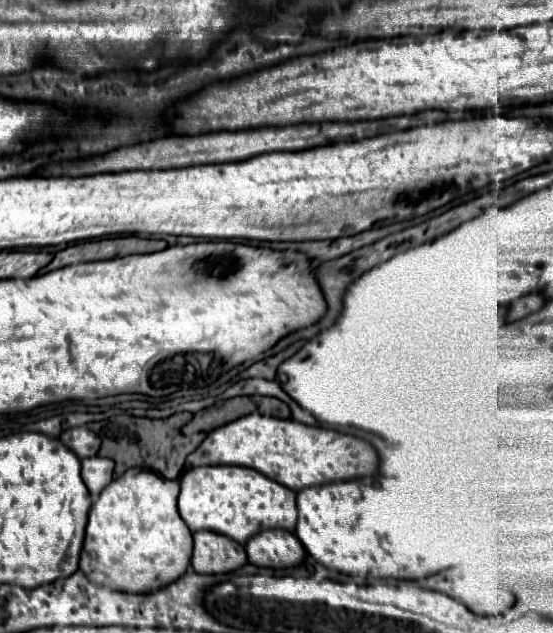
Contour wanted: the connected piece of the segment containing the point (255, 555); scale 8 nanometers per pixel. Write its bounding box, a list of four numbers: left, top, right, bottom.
[245,529,307,569]

